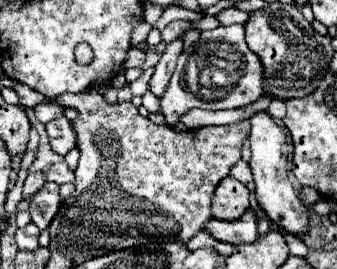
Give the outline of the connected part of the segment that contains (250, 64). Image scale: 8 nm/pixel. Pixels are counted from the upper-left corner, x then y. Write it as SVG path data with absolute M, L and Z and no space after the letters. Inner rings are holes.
M241 24L219 26L201 32L199 40L187 46L171 76L171 82L161 98L161 114L167 126L177 126L179 118L191 108L205 110L231 110L243 108L263 96L263 66L261 60L247 48L245 30Z

